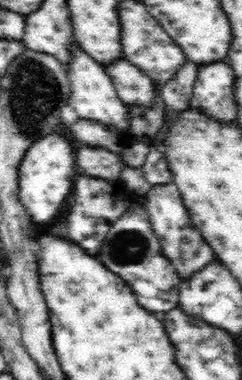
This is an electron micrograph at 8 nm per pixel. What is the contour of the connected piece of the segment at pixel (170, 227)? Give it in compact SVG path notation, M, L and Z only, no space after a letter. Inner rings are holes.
M173 182L153 185L153 188L147 193L145 210L149 216L151 227L160 241L160 246L162 246L162 254L168 258L170 264L174 264L180 278L187 279L190 274L194 276L202 266L206 266L208 262L212 262L216 258L214 254L198 254L200 244L206 244L206 242L191 221L191 215L186 203L183 202L182 194Z

